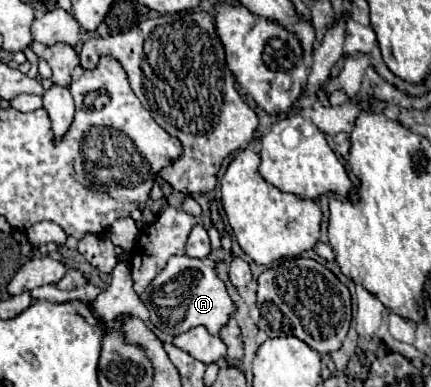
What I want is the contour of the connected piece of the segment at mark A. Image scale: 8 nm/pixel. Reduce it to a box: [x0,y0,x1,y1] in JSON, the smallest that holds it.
[142,256,236,336]

